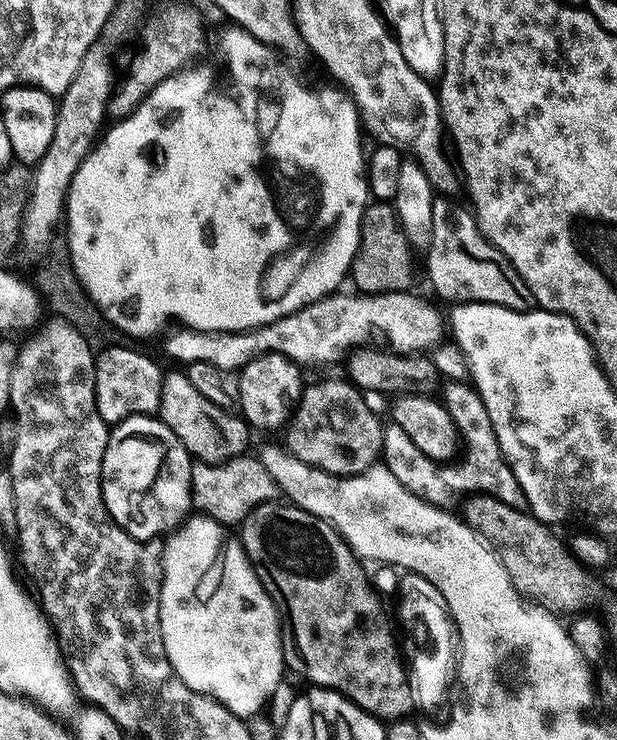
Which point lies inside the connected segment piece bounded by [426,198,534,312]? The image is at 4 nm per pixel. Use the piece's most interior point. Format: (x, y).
(463, 266)

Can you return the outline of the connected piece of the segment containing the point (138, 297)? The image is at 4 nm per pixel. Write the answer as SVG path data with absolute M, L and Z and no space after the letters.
M228 26L228 29L220 36L216 48L220 51L222 59L228 63L228 68L233 72L232 80L240 84L240 97L235 100L232 96L227 96L224 92L216 92L216 76L212 73L212 68L208 64L200 64L197 68L193 66L185 67L183 70L168 76L156 87L145 100L133 110L129 116L117 119L112 129L105 131L92 145L92 151L87 158L80 163L78 170L72 179L72 185L68 191L68 202L66 205L66 224L68 220L68 252L67 259L71 260L72 268L76 271L76 277L80 279L80 285L88 293L88 299L96 305L99 315L104 316L120 332L125 332L128 336L150 336L158 331L167 320L176 319L177 325L185 328L197 328L200 332L247 332L250 328L260 328L264 324L274 322L286 314L296 312L306 304L312 304L316 300L321 300L323 296L331 296L337 291L336 288L343 280L349 279L352 271L352 263L356 257L356 251L360 245L360 227L362 226L362 214L370 203L370 193L368 191L368 169L366 167L366 147L360 141L362 137L362 125L360 114L356 111L356 105L352 103L347 95L339 91L332 92L328 96L328 101L324 101L310 85L304 84L300 76L283 60L281 53L271 44L264 44L258 38L254 38L244 28Z

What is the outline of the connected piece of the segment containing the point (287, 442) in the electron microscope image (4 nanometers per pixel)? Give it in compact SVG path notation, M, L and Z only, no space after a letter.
M347 379L309 383L283 429L283 447L289 455L335 476L357 476L381 459L385 425L367 404L365 393Z

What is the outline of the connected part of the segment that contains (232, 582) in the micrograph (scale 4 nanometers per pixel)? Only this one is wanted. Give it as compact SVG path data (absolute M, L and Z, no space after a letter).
M199 514L189 515L188 519L164 540L164 578L162 580L162 594L160 595L160 625L162 626L162 642L166 646L166 658L170 662L176 676L186 682L195 692L212 696L219 704L225 706L238 717L249 718L256 711L267 705L274 690L285 679L286 665L284 663L284 647L280 641L280 614L276 610L276 603L268 597L268 591L262 586L258 574L253 570L248 555L244 553L244 546L235 535L232 536L225 525L208 516Z

